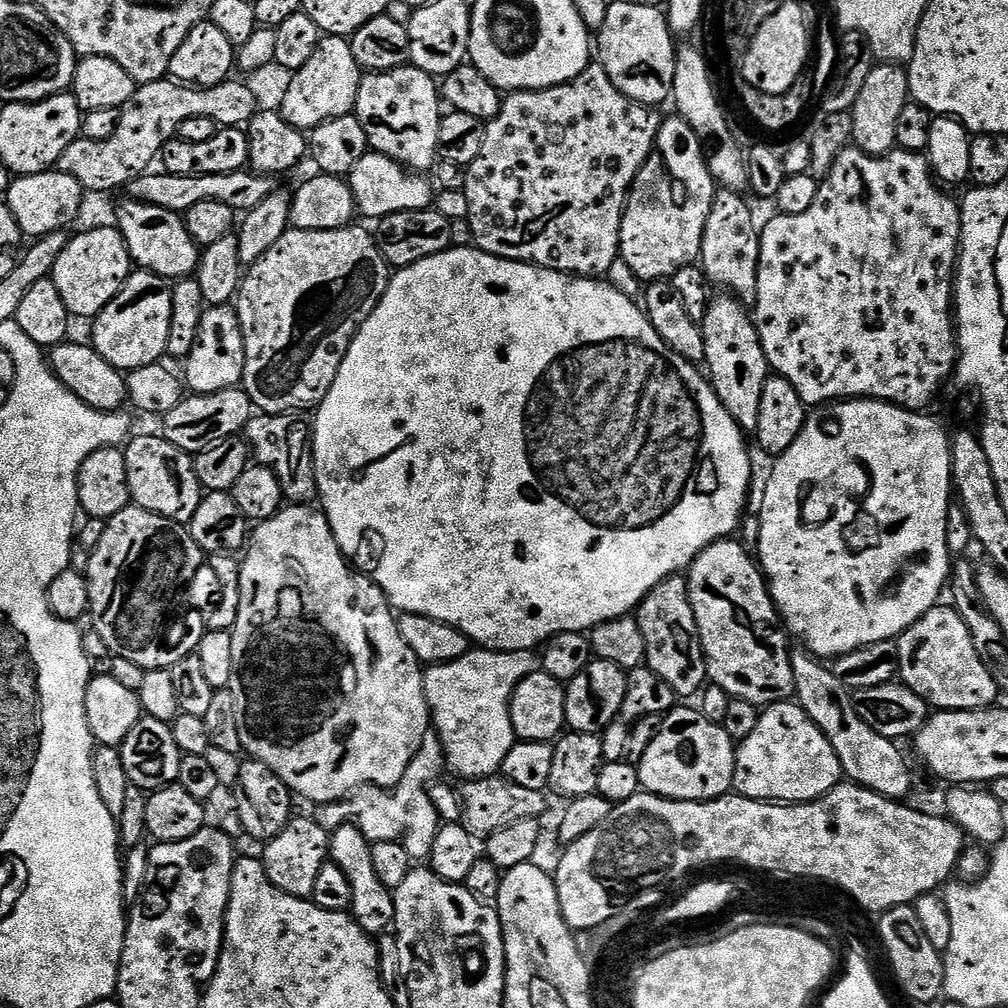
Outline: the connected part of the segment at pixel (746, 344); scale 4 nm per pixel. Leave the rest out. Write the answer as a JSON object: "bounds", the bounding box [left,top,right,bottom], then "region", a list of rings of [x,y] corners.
{"bounds":[702,294,770,433],"region":[[[720,294],[708,305],[702,321],[706,354],[704,364],[711,377],[712,388],[718,394],[722,406],[732,415],[734,422],[745,433],[755,433],[758,426],[758,410],[762,406],[762,386],[770,375],[768,359],[760,345],[756,321],[749,309],[731,294]]]}

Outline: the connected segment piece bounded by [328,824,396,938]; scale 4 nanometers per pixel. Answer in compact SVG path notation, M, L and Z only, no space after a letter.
M343 824L330 833L328 841L328 855L331 863L337 864L346 874L352 890L352 906L350 915L356 925L369 936L376 938L387 933L395 925L396 911L394 910L393 889L382 886L378 873L374 871L374 858L372 857L372 844L364 837L362 830L353 824Z

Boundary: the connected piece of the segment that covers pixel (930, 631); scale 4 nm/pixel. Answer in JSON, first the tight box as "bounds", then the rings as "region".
{"bounds":[898,607,1001,710],"region":[[[955,607],[931,608],[898,637],[898,676],[914,694],[921,696],[933,709],[974,710],[990,708],[1001,695],[990,670],[974,650],[974,638]]]}

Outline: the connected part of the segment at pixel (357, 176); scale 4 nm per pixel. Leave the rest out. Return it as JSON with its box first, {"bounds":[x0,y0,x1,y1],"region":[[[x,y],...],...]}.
{"bounds":[346,150,434,222],"region":[[[371,150],[362,158],[358,158],[358,163],[354,165],[354,170],[349,172],[346,177],[350,190],[354,194],[357,213],[361,217],[363,215],[369,216],[372,222],[379,222],[385,216],[398,214],[399,212],[423,212],[431,209],[434,204],[434,184],[431,179],[428,181],[428,178],[427,175],[417,174],[415,171],[405,168],[404,165],[386,154]]]}

